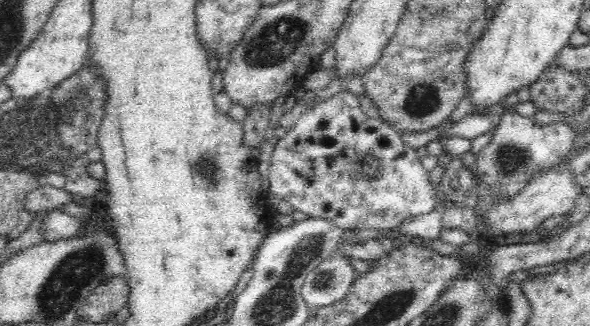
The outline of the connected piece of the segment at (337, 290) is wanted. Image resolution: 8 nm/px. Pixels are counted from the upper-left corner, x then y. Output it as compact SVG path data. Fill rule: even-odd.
M336 250L326 260L322 260L318 268L307 273L301 288L302 299L311 310L340 302L353 287L354 275L349 257Z

